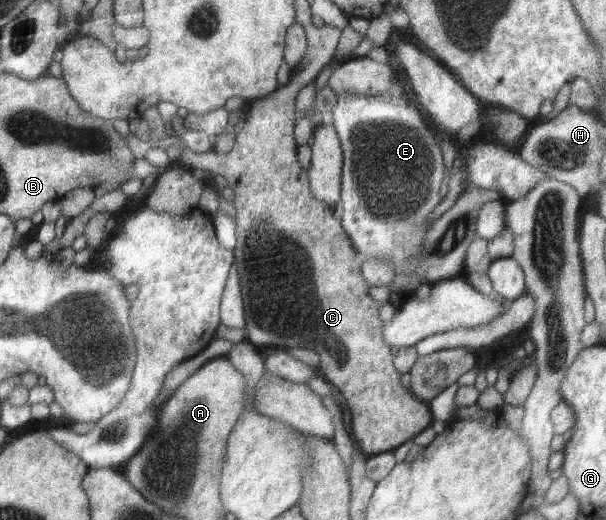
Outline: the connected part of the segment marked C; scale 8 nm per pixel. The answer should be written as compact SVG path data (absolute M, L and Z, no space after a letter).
M313 24L304 28L307 50L303 59L309 57L309 62L272 95L246 103L247 120L244 127L238 131L229 155L217 154L214 150L203 154L193 152L181 135L168 136L161 141L160 146L168 149L173 144L181 144L182 160L186 165L193 170L205 169L215 175L226 176L229 179L229 187L234 190L234 204L237 210L234 217L235 264L240 272L244 311L247 313L247 341L254 345L279 344L287 349L305 347L316 350L320 355L321 375L337 389L337 398L345 400L351 412L349 433L356 446L369 455L393 452L430 427L435 419L429 404L416 398L409 388L402 385L402 375L395 369L391 346L383 340L384 322L379 314L383 304L369 295L369 283L365 282L361 273L364 258L353 247L349 235L345 233L338 209L327 206L327 203L313 197L309 187L309 175L298 162L298 145L293 137L297 93L334 62L335 50L342 35L341 28L326 24L321 28Z

